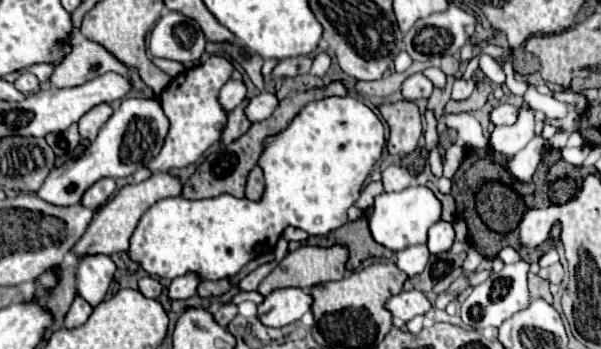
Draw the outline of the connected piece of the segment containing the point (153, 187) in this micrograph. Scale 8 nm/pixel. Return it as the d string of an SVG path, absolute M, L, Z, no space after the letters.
M155 172L145 182L123 186L105 206L101 206L101 210L95 214L91 226L87 228L87 232L75 244L73 250L79 256L83 256L83 254L107 254L107 256L111 256L115 252L129 250L129 240L131 240L131 236L135 232L135 226L137 226L139 218L143 216L143 212L147 208L151 208L161 198L181 196L181 190L183 190L183 182L177 176L169 174L169 172Z

